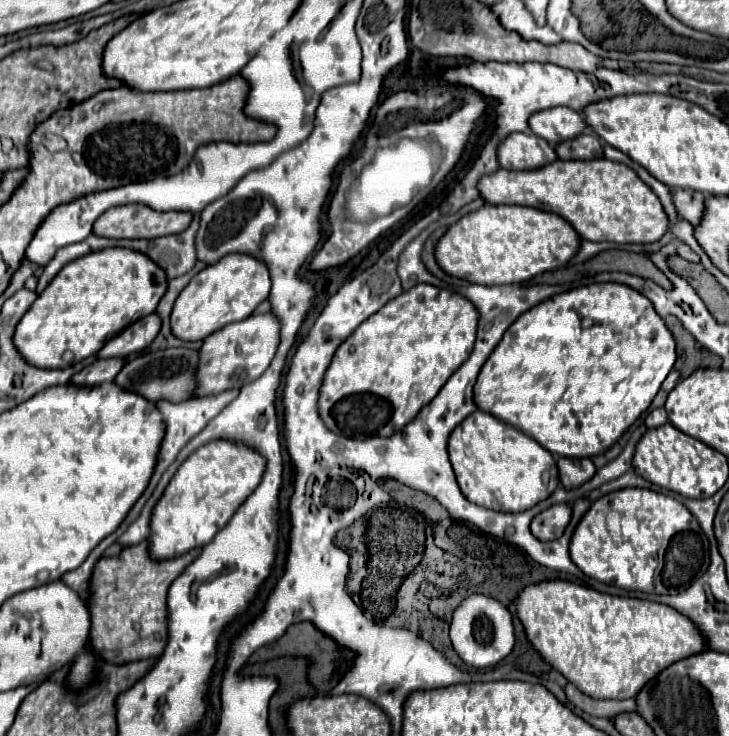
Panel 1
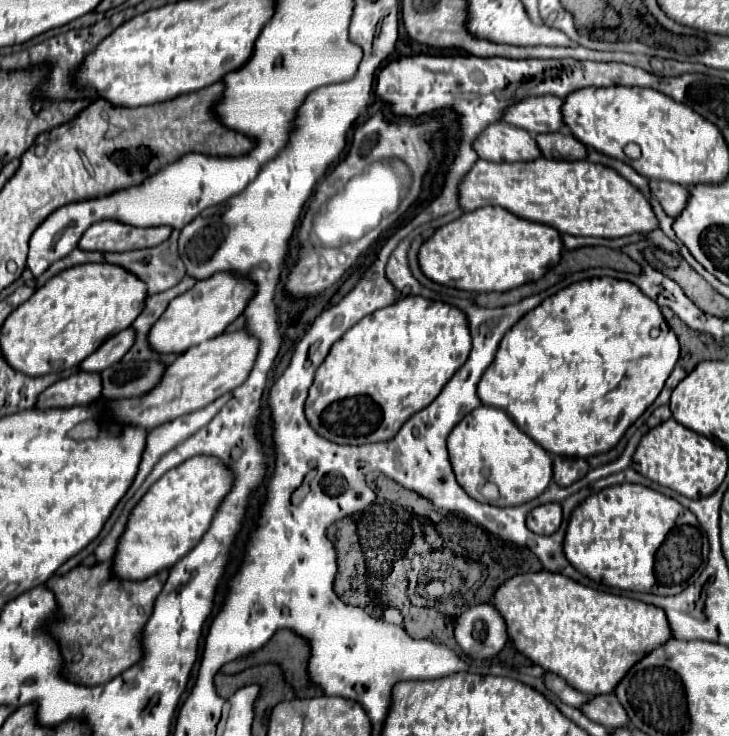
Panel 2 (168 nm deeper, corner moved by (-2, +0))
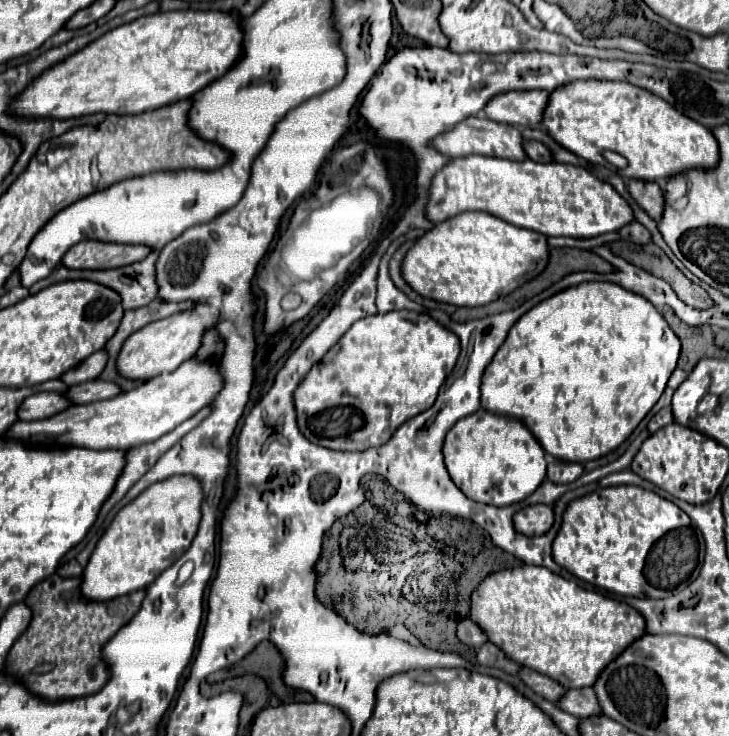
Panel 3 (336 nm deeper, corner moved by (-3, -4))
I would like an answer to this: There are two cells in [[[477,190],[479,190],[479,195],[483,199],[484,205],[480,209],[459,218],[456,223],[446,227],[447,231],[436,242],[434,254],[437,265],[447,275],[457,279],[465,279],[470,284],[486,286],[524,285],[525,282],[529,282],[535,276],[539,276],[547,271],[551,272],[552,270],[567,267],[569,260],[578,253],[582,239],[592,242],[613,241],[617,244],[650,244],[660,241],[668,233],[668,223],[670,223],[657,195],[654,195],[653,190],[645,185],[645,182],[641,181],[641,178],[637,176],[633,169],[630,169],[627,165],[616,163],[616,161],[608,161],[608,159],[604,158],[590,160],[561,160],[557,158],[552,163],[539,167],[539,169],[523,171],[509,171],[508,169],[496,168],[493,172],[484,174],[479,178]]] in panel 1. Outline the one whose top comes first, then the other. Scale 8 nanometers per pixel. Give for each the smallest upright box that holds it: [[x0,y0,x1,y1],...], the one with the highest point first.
[[477,159,669,244],[435,205,582,284]]

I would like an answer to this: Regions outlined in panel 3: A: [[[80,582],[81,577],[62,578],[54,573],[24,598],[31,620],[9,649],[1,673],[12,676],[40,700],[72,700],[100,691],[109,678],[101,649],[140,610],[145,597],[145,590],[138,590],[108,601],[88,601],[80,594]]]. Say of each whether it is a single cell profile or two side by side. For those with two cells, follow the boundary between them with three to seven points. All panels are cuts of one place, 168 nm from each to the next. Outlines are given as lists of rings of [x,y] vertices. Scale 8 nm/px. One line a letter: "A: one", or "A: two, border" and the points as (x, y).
A: one

